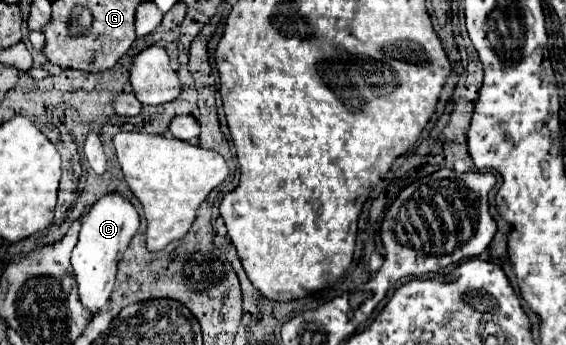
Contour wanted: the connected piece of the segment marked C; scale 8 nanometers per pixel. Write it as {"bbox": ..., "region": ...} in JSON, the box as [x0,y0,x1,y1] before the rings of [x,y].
{"bbox":[71,192,141,312],"region":[[[109,192],[101,200],[97,200],[89,216],[83,220],[79,242],[71,254],[71,264],[79,284],[79,298],[83,306],[87,306],[91,312],[101,312],[105,302],[109,300],[117,274],[117,264],[127,250],[131,238],[137,234],[139,224],[141,220],[137,208],[119,192]]]}

